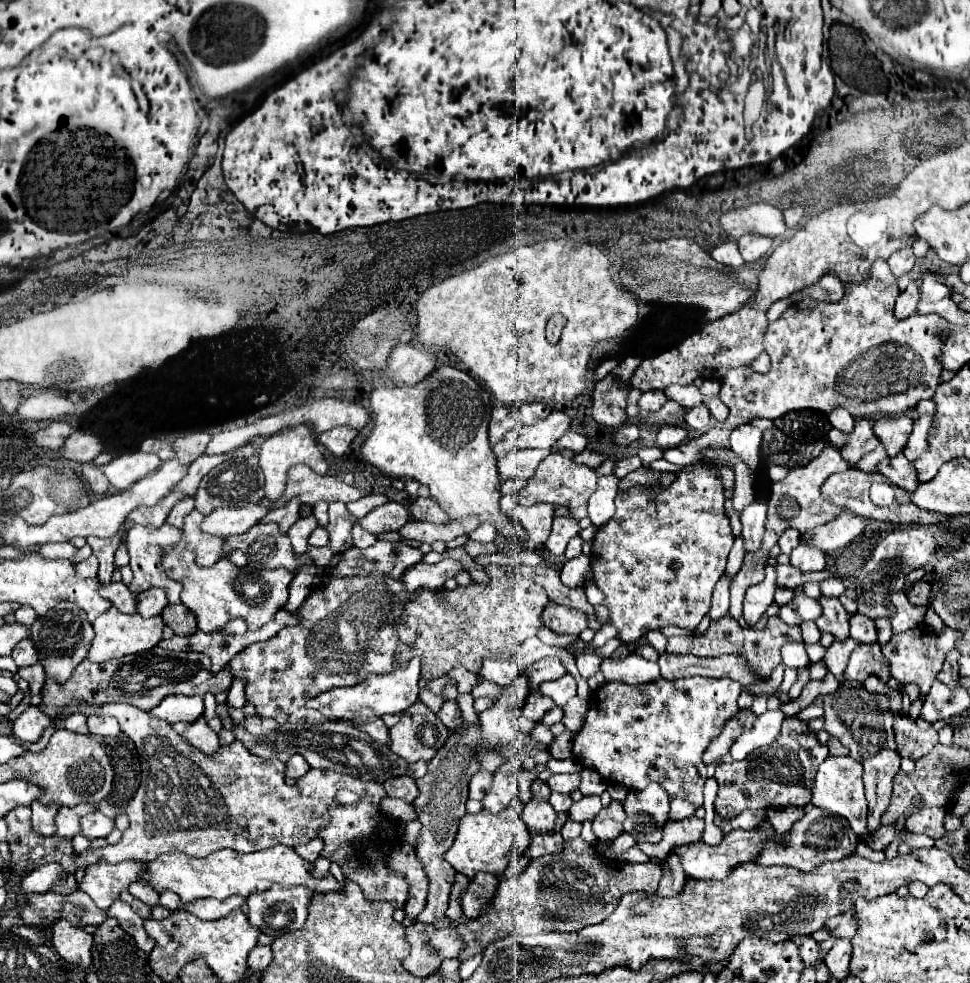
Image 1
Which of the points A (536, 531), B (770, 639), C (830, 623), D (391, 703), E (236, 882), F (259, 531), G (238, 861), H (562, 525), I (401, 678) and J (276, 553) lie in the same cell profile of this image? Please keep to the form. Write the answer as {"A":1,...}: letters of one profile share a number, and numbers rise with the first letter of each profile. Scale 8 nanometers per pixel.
{"A":1,"B":2,"C":3,"D":4,"E":5,"F":6,"G":5,"H":7,"I":4,"J":6}

